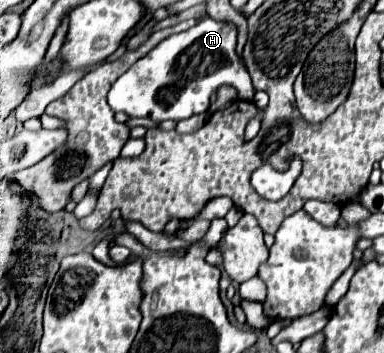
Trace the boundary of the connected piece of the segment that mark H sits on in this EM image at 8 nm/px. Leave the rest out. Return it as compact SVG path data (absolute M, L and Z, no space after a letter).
M207 16L193 28L161 40L161 44L157 44L147 56L137 60L123 76L115 80L107 102L115 112L125 112L127 116L151 118L155 122L179 122L207 112L211 96L225 84L237 88L241 100L253 100L255 88L235 46L235 24Z

